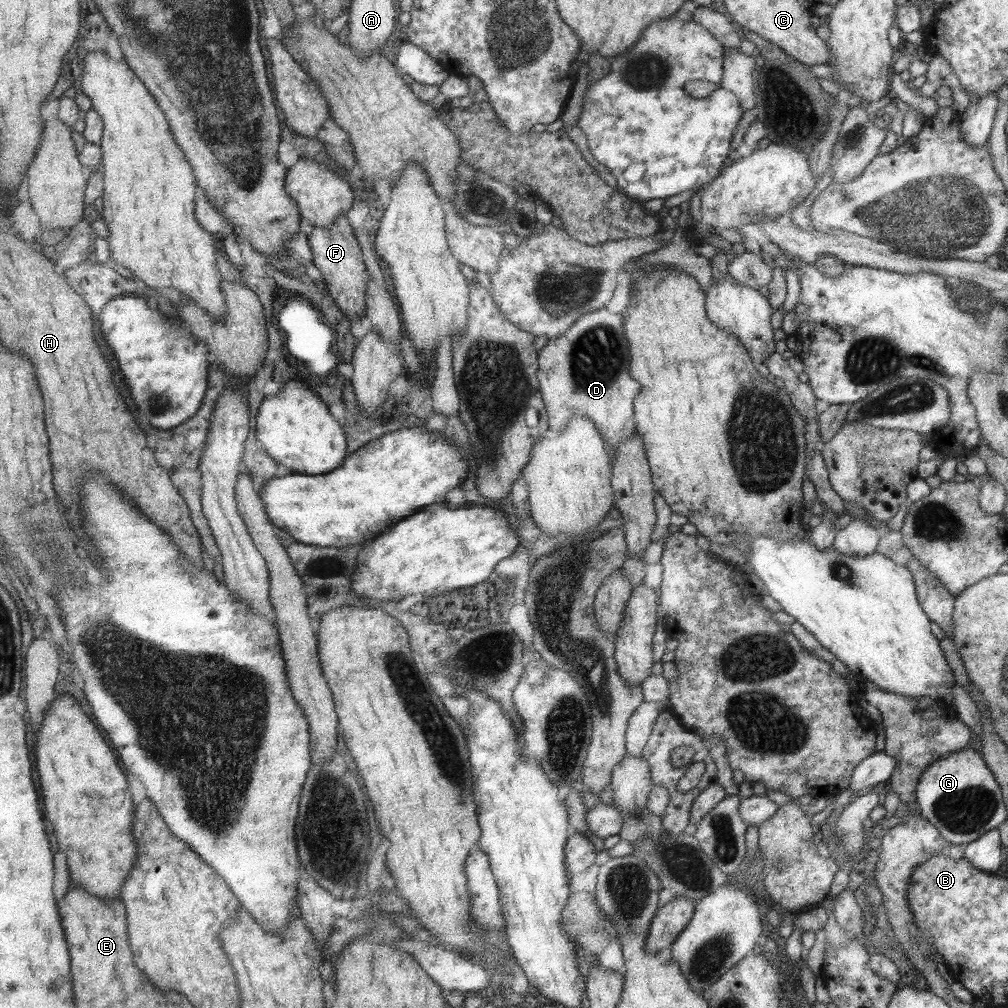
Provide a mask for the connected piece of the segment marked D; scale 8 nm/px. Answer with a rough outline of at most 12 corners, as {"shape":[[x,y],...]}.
{"shape":[[619,314],[541,348],[549,432],[580,414],[617,451],[640,385]]}

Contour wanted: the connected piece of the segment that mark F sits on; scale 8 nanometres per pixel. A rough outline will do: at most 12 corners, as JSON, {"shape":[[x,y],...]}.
{"shape":[[342,214],[312,228],[325,292],[352,322],[368,312],[370,274]]}

